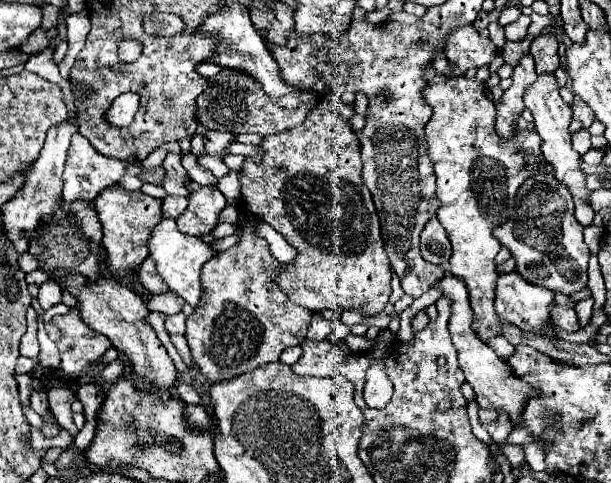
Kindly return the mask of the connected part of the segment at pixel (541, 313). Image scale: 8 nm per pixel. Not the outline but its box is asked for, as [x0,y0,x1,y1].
[495,271,557,339]

